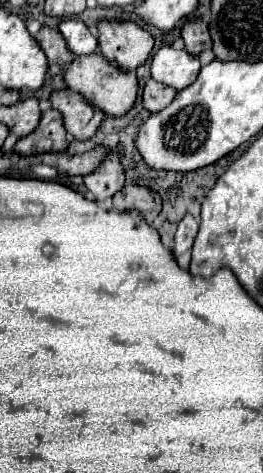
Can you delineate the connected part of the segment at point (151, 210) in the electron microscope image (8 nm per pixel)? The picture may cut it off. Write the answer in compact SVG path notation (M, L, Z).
M127 184L123 190L119 190L113 196L113 206L117 212L131 212L137 210L147 224L153 224L153 220L161 212L161 196L157 192L137 186L137 184Z

